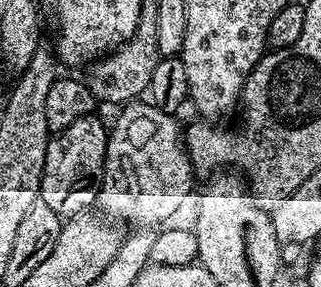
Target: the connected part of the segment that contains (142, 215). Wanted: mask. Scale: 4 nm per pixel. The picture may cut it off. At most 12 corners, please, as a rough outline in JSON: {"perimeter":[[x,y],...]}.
{"perimeter":[[148,101],[107,131],[97,203],[149,229],[191,199],[182,124]]}

